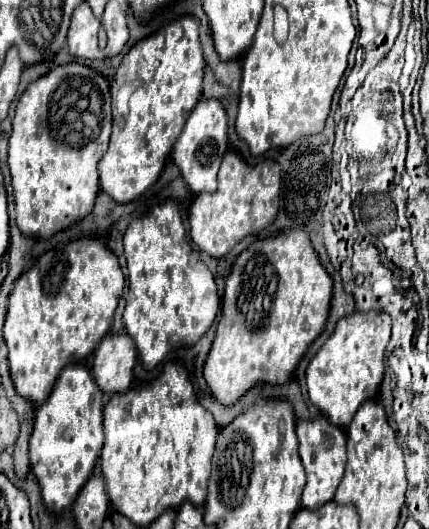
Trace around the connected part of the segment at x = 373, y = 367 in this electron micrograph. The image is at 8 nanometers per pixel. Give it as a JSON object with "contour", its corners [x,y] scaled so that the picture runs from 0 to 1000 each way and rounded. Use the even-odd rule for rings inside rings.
{"contour":[[[897,588],[823,592],[786,607],[781,626],[716,694],[720,754],[786,807],[809,807],[832,773],[879,750],[897,705],[897,660],[911,641],[911,595]]]}

